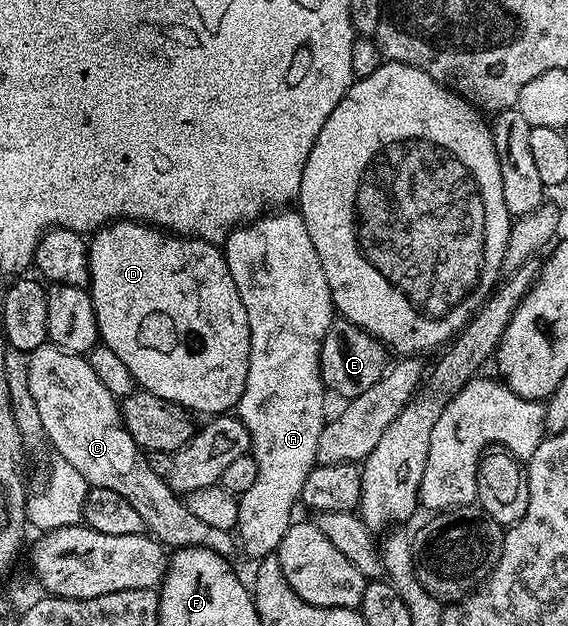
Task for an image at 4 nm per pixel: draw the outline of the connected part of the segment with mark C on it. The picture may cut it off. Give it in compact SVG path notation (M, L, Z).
M47 341L29 352L27 359L28 387L36 409L39 410L43 436L54 446L53 454L57 458L68 461L68 465L72 465L72 469L76 469L76 473L80 473L80 477L84 477L90 487L112 489L112 493L120 493L120 497L124 497L124 501L128 501L128 505L132 505L132 509L140 513L140 521L144 521L146 531L167 548L210 547L218 555L233 556L234 547L236 551L235 536L224 529L212 529L212 525L207 525L206 522L199 521L193 513L188 513L185 502L177 491L171 489L169 482L163 476L152 473L145 458L138 459L140 449L123 425L121 406L117 398L105 388L85 356L60 350Z

